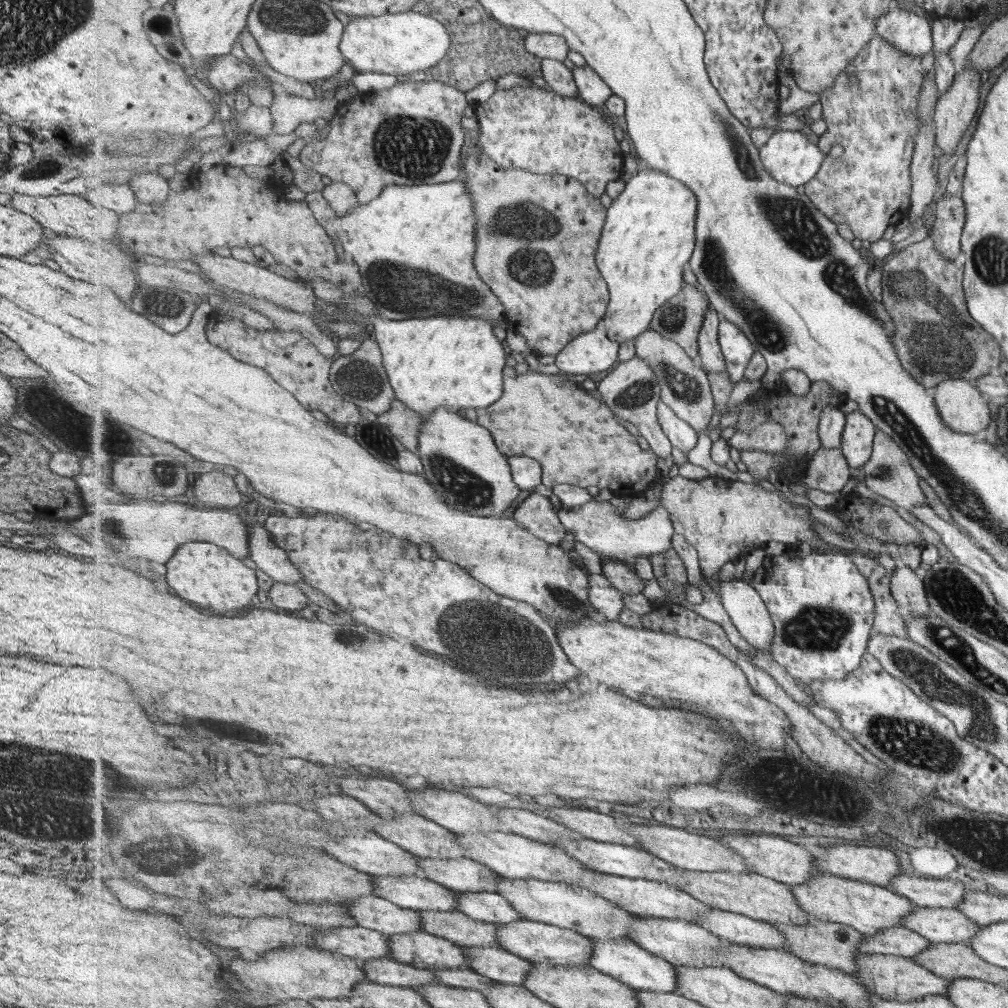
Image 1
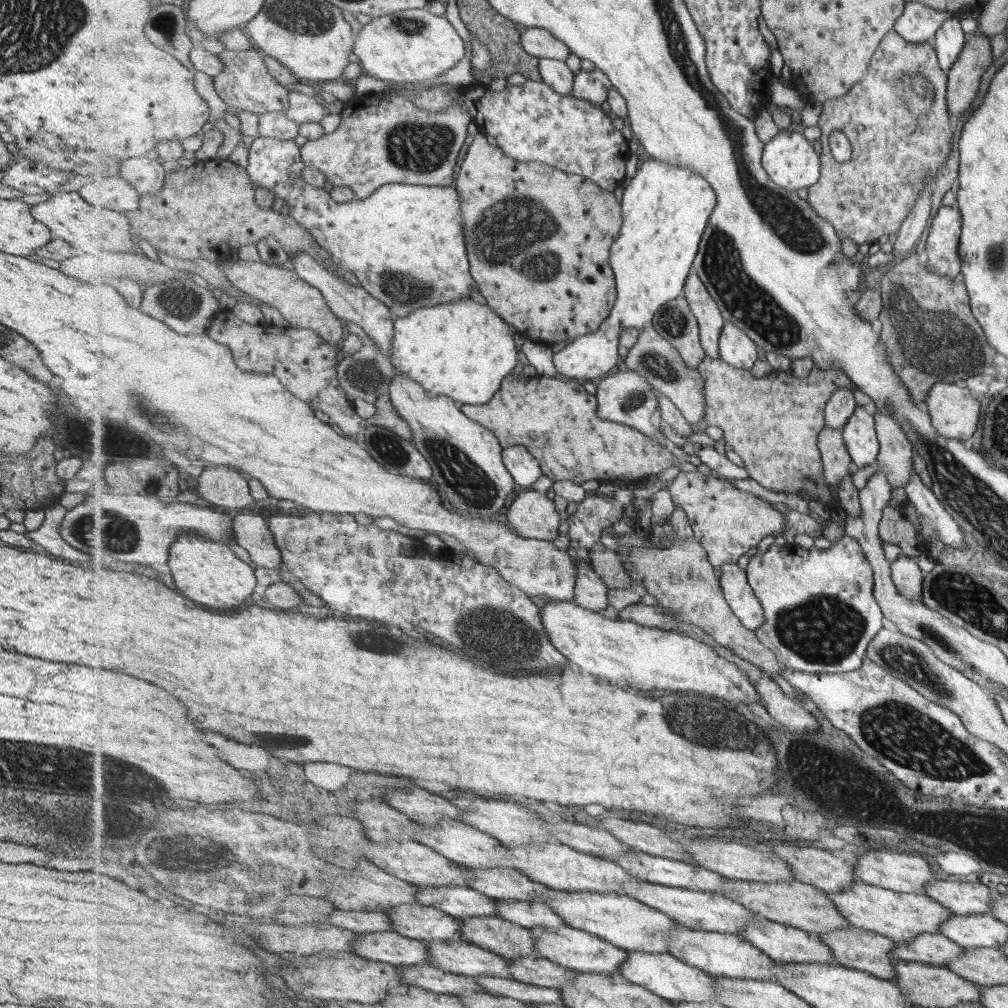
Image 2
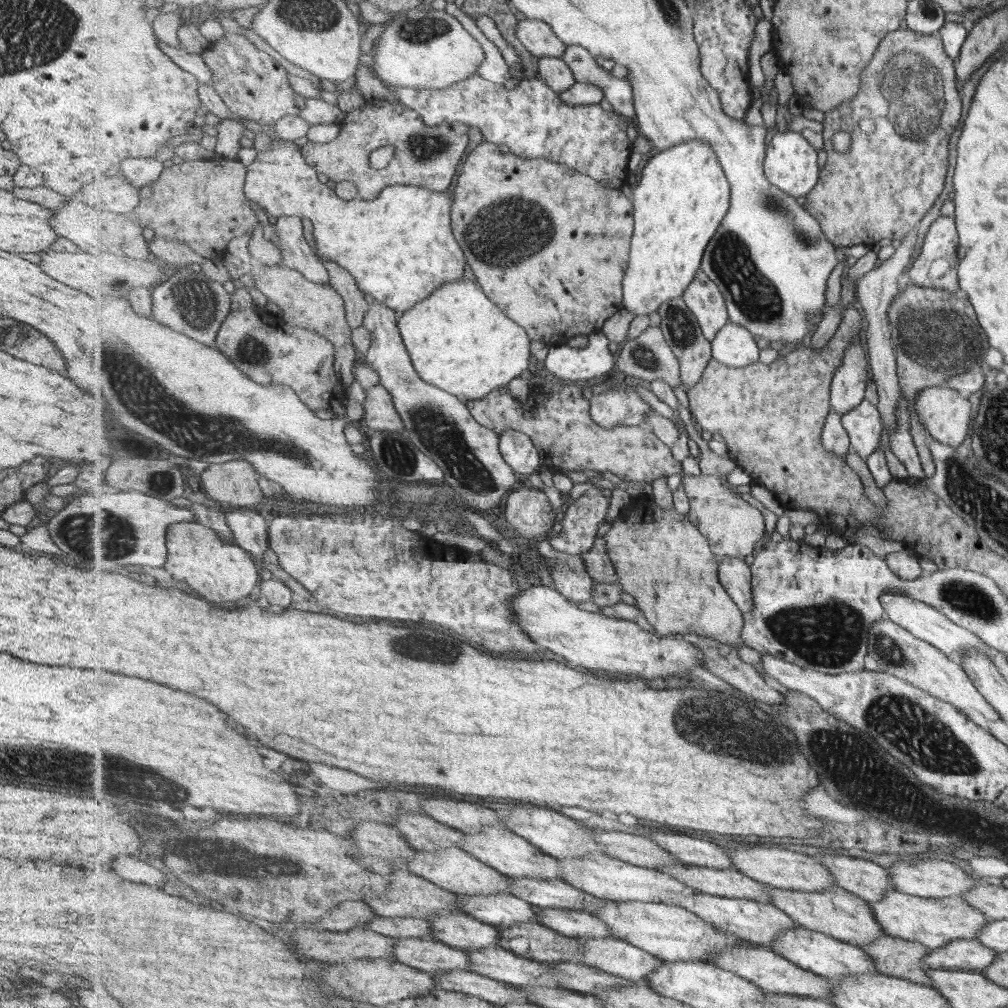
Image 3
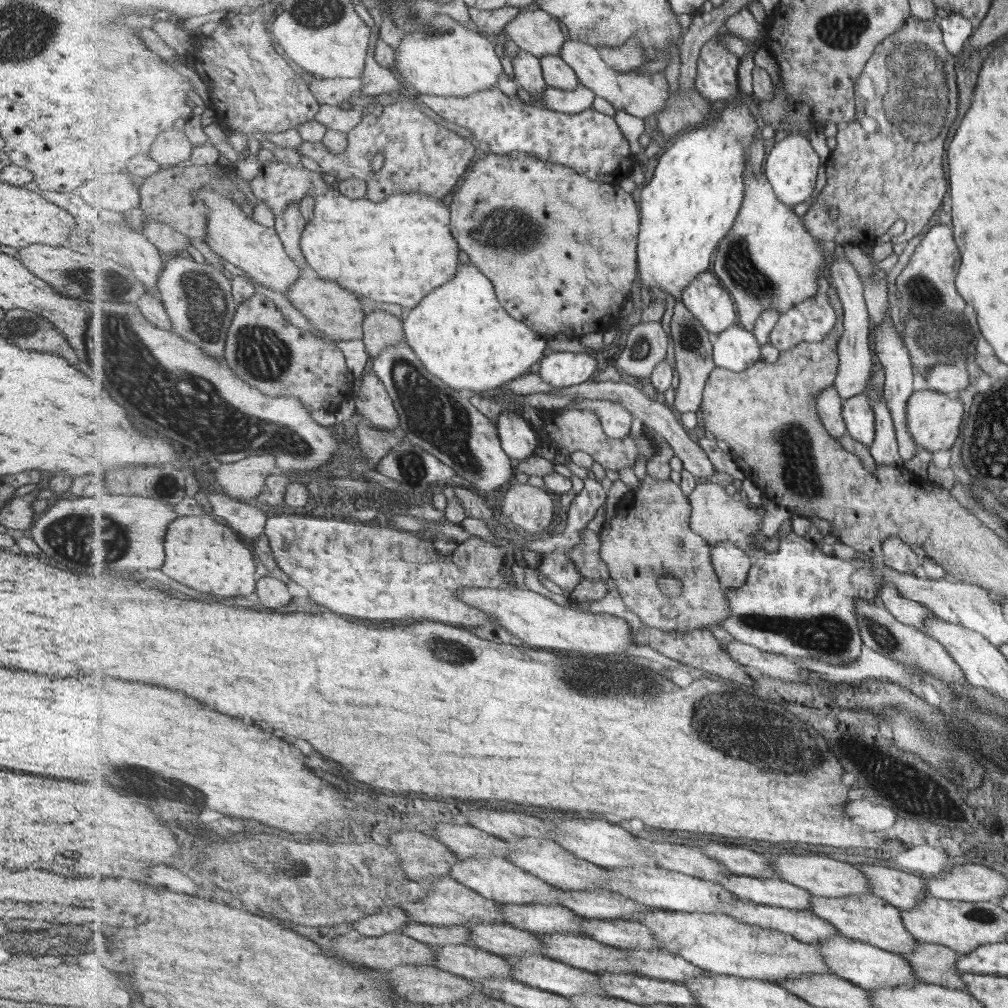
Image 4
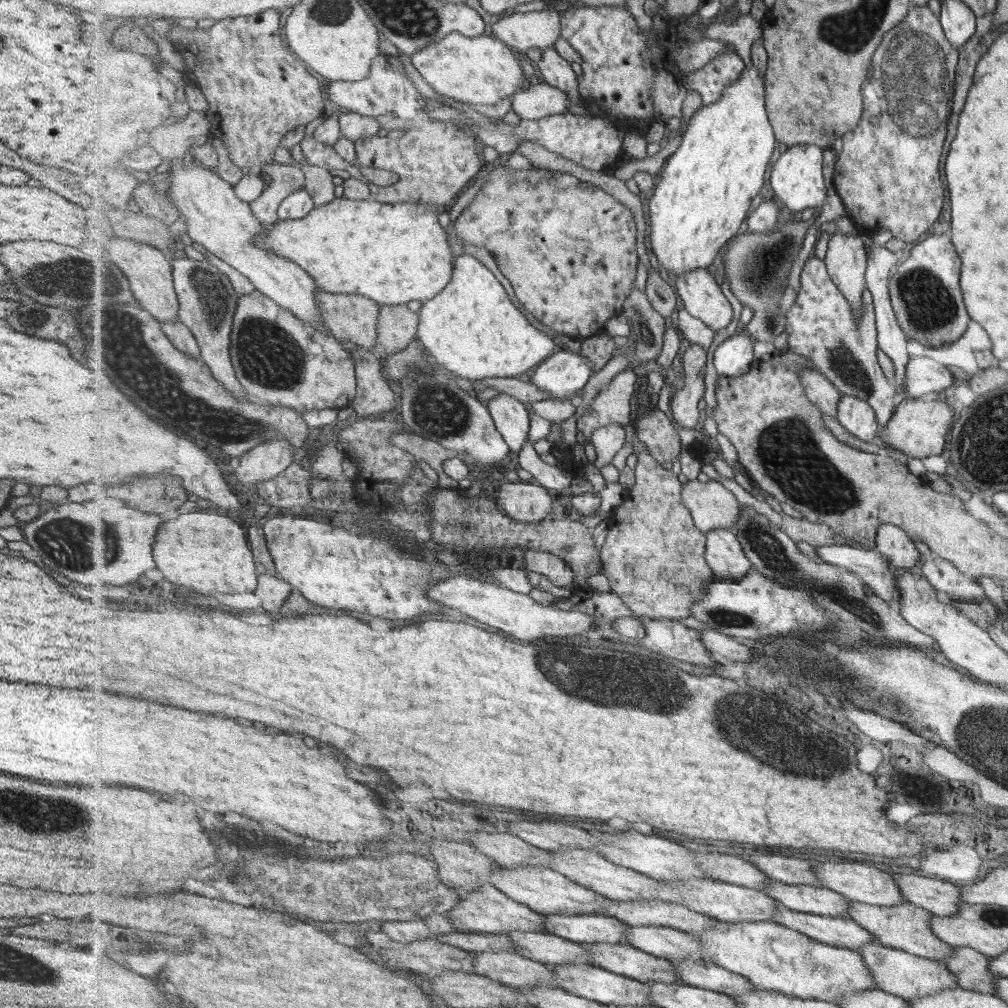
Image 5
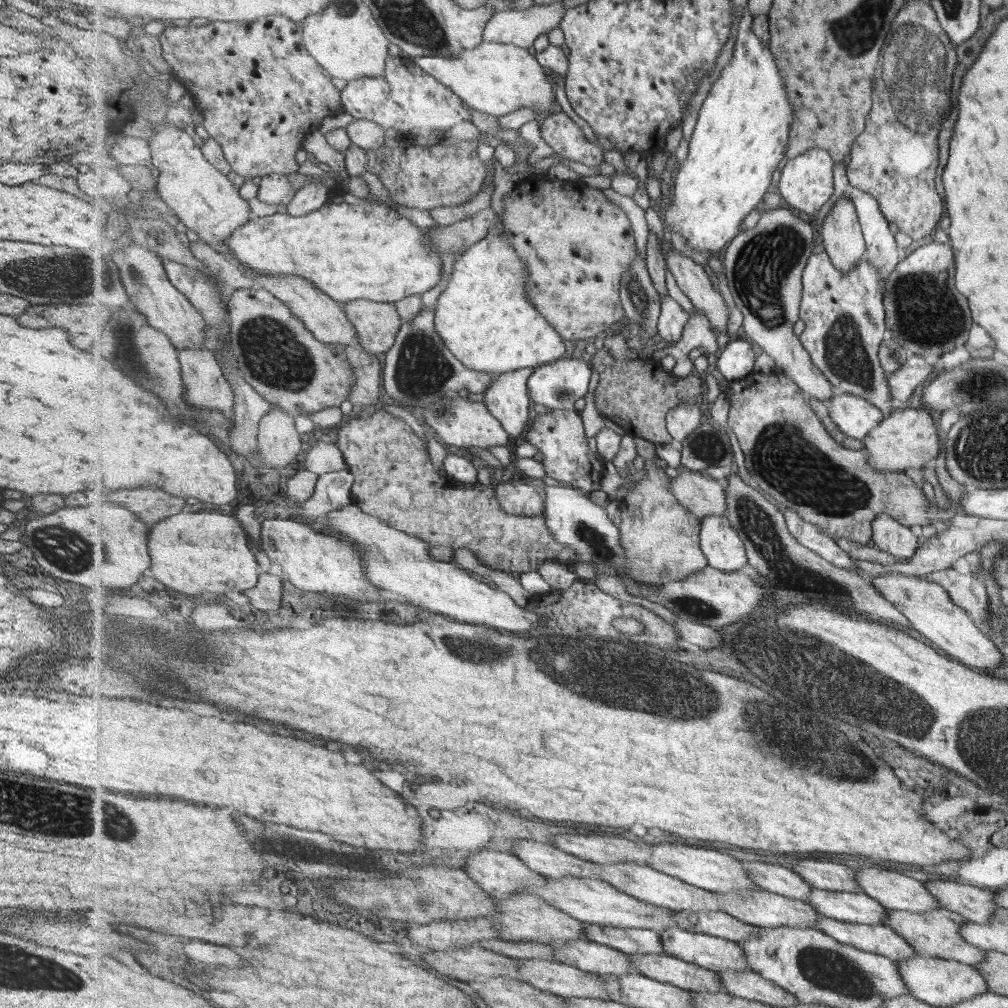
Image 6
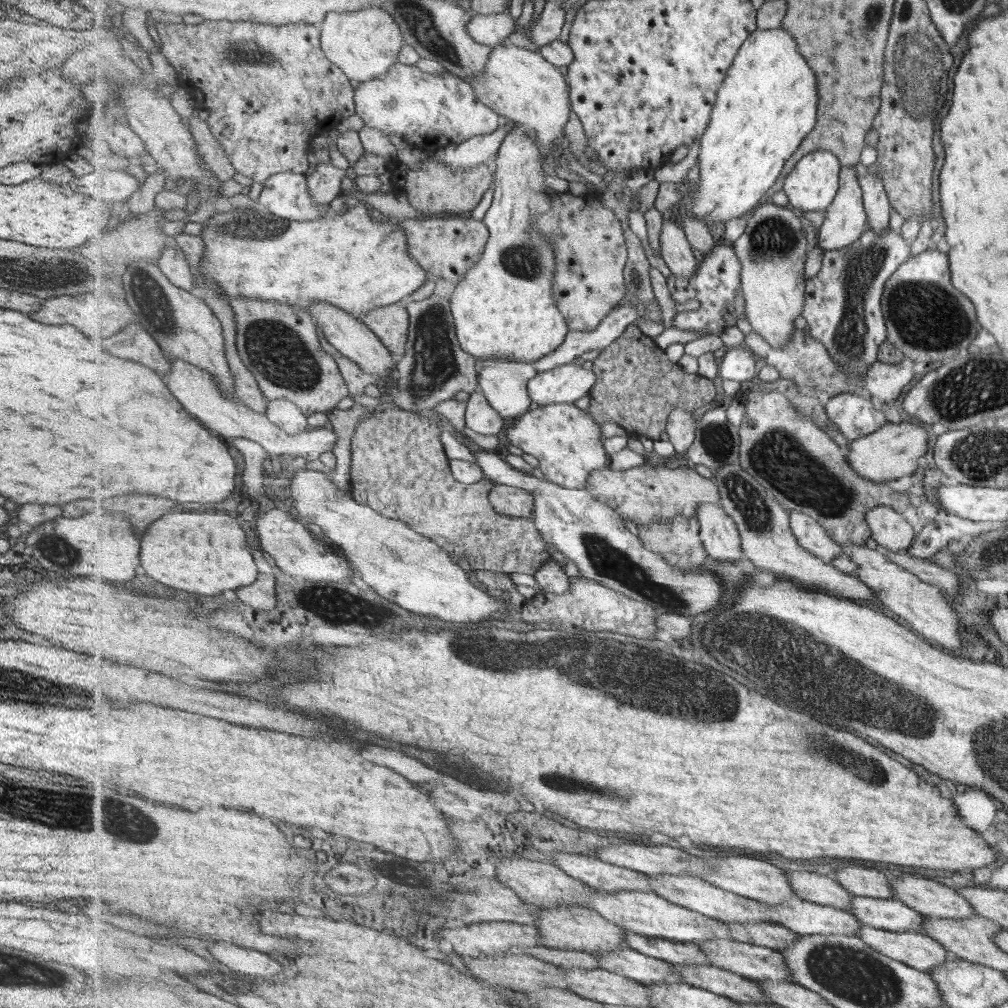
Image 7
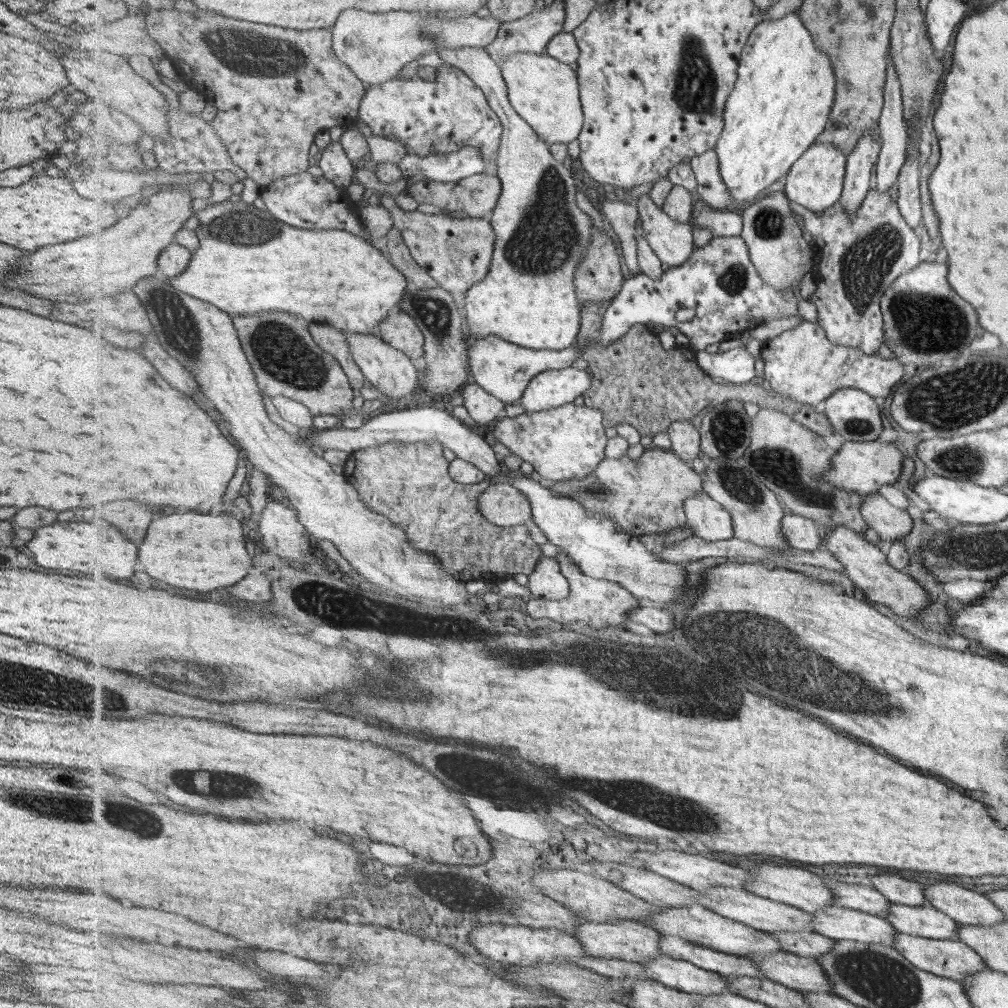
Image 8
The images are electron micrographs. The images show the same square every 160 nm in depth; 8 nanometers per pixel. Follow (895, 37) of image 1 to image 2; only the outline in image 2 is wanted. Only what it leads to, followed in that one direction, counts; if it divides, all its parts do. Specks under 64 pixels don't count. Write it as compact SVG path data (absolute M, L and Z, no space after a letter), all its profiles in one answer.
M907 2L894 30L910 43L927 43L936 36L941 23L952 16L956 17L957 13L938 11L920 2Z

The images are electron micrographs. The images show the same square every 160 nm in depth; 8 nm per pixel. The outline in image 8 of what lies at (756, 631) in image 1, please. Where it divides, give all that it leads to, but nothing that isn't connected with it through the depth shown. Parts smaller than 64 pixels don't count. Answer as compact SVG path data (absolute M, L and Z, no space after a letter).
M704 490L684 502L688 526L706 541L729 540L734 537L732 513Z

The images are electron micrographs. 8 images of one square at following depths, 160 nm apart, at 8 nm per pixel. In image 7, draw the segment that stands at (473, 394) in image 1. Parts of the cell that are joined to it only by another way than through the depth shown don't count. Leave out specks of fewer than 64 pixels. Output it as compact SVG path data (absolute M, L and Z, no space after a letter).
M525 126L513 127L503 142L494 166L493 201L486 212L483 222L489 227L490 239L483 258L472 268L465 278L456 285L447 300L451 305L458 339L461 346L471 356L482 360L509 360L529 364L545 358L559 348L568 338L570 328L554 294L556 278L556 239L548 238L532 226L535 215L549 213L554 196L560 191L547 184L549 176L545 173L543 145L527 136Z

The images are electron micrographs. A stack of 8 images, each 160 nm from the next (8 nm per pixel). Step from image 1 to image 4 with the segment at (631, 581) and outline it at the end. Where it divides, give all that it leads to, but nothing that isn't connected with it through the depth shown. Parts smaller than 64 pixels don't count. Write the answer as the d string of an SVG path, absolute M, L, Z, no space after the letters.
M585 529L582 532L582 545L565 551L579 569L579 573L589 578L612 578L611 570L601 557L600 533Z

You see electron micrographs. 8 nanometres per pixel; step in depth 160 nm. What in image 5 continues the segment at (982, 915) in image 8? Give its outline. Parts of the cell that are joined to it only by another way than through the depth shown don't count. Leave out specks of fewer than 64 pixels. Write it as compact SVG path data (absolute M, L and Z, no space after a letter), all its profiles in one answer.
M815 860L814 867L825 887L840 892L850 901L879 906L897 906L906 902L902 888L894 875L862 862L839 862L839 860Z

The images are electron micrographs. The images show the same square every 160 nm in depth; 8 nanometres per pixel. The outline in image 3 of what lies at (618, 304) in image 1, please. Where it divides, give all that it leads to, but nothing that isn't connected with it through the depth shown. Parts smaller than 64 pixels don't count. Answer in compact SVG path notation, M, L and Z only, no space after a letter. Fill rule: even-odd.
M691 140L689 144L679 144L677 147L669 148L669 150L661 151L653 156L646 163L641 171L642 177L638 185L633 190L632 204L634 206L635 213L633 213L634 221L636 222L636 230L632 238L632 247L630 250L630 263L628 270L623 281L624 286L624 308L629 312L637 315L648 315L660 309L660 306L668 300L683 297L685 291L689 288L689 285L696 279L697 273L702 268L702 262L704 259L704 252L711 242L711 239L716 235L721 223L727 217L729 209L731 209L731 185L724 171L723 165L719 160L717 152L707 144L707 142L701 142L701 140ZM603 332L592 333L585 347L550 345L546 356L549 375L558 381L588 383L613 370L614 354L609 351L609 340Z

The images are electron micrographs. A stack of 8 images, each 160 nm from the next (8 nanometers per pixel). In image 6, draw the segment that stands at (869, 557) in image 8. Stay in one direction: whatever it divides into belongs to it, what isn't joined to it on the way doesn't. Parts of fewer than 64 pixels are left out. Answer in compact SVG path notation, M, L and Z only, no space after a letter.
M883 574L872 582L877 591L912 622L919 635L936 644L952 660L987 674L992 674L993 669L1001 664L1001 655L991 640L978 630L964 609L951 603L945 590L935 582L905 574Z

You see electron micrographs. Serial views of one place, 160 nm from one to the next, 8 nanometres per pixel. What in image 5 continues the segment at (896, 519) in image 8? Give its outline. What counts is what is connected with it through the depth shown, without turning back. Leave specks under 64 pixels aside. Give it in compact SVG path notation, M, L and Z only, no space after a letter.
M881 524L876 534L876 544L891 567L911 569L919 564L922 556L909 533L896 524Z

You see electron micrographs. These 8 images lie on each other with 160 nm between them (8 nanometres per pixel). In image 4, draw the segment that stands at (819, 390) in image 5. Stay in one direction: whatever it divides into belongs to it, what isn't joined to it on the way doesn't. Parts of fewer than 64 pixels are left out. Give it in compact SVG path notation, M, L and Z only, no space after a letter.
M835 385L821 391L819 398L816 400L816 408L819 410L824 425L829 434L837 440L841 440L843 436L848 434L848 425L842 415L842 407L843 398Z

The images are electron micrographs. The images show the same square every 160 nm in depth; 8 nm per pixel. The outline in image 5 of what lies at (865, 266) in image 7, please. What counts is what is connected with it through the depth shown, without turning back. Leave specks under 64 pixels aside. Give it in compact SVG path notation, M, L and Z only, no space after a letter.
M813 255L805 262L800 274L800 289L795 302L788 311L786 349L799 353L814 362L816 370L823 373L844 395L859 397L869 401L876 409L881 430L892 419L901 403L898 388L883 374L877 358L879 350L876 305L873 295L863 298L862 317L857 316L849 299L841 292L830 277L827 260Z

